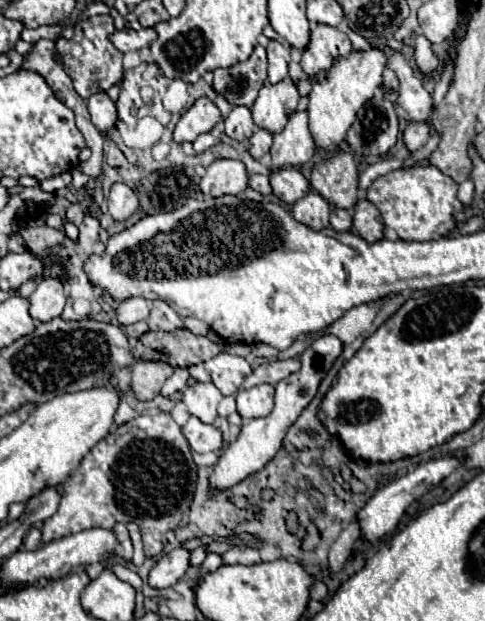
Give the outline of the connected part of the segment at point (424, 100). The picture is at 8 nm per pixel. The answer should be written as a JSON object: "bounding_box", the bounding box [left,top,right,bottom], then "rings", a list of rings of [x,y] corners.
{"bounding_box":[387,51,433,121],"rings":[[[391,51],[389,55],[391,57],[387,61],[387,67],[399,79],[399,87],[397,87],[399,109],[403,109],[413,121],[429,119],[433,111],[433,101],[421,83],[421,75],[409,65],[409,61],[399,51]]]}

